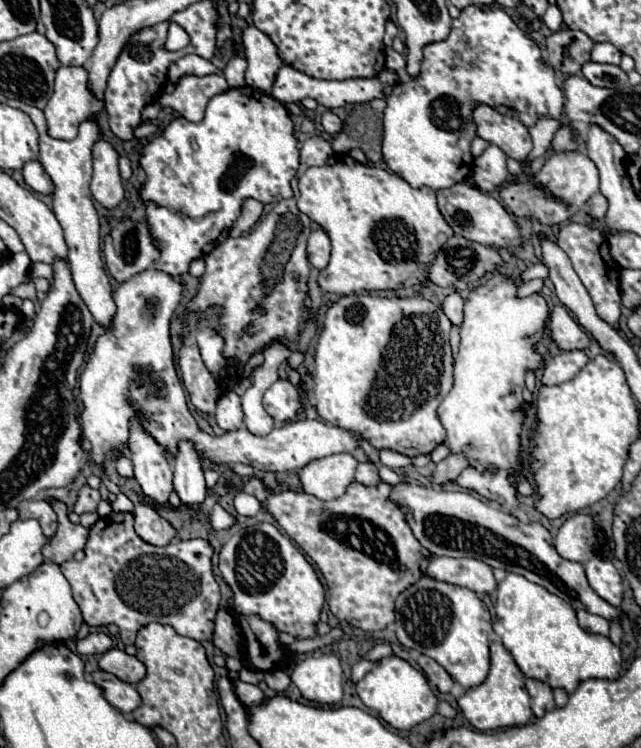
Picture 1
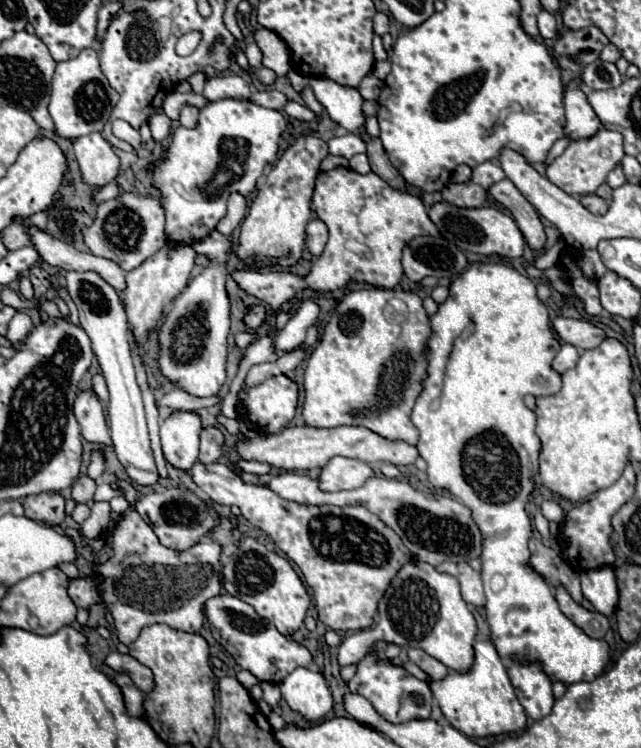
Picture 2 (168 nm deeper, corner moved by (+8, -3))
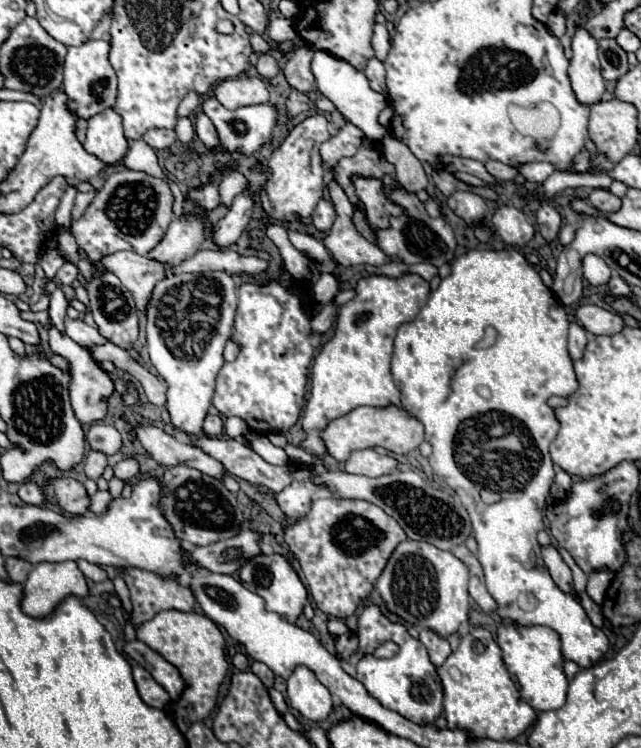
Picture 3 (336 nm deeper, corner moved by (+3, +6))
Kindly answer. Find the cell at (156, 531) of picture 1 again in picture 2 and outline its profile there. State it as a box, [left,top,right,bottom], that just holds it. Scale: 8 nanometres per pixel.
[136,486,220,550]

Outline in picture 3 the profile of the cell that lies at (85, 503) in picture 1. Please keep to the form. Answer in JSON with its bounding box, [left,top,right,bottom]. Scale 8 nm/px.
[85,451,107,481]

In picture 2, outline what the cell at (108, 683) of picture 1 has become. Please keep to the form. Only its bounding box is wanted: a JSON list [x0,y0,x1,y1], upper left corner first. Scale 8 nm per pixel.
[114,674,144,716]

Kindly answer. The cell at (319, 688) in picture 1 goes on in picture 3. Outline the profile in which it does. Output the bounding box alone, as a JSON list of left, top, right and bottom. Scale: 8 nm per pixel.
[287,665,333,721]

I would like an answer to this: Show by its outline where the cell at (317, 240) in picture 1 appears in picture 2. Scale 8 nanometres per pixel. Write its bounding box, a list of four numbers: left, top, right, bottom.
[306,218,328,256]

